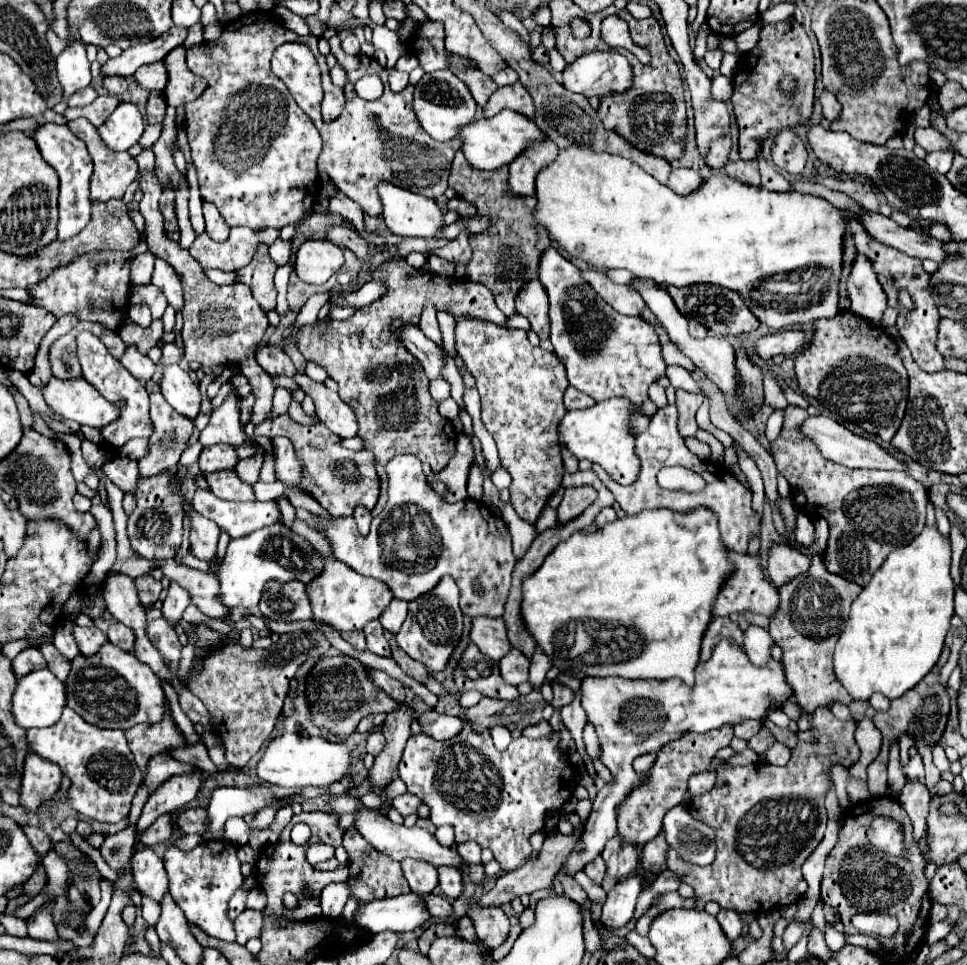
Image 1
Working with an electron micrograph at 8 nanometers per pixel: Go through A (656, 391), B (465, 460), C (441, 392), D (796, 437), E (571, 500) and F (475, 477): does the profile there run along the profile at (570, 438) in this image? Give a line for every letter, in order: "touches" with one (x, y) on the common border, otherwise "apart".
A: touches (653, 402)
B: apart
C: apart
D: apart
E: apart
F: apart

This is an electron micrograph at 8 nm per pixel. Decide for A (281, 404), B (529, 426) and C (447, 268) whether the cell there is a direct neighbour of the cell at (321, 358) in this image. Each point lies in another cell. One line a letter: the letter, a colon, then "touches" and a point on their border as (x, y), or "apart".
A: apart
B: touches (481, 318)
C: touches (442, 275)

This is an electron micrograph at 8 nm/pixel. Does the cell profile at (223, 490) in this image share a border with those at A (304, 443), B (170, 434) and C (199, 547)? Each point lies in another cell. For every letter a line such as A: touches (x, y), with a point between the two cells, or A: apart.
A: apart
B: apart
C: apart

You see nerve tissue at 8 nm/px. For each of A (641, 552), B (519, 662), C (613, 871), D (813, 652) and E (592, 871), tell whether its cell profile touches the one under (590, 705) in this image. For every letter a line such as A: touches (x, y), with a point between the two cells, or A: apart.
A: touches (649, 678)
B: apart
C: touches (606, 844)
D: touches (786, 679)
E: touches (590, 862)

